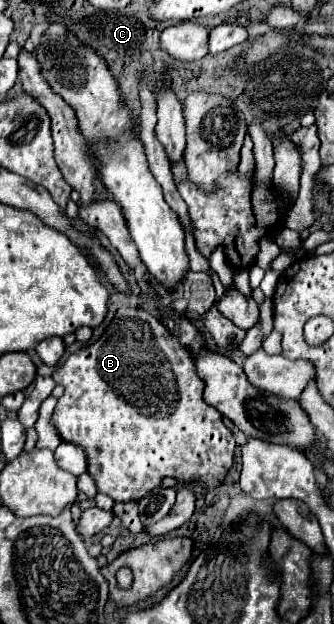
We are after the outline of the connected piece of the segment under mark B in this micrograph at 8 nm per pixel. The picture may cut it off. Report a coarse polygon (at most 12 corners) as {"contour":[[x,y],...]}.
{"contour":[[117,310],[51,374],[115,502],[209,490],[235,436],[177,336]]}

